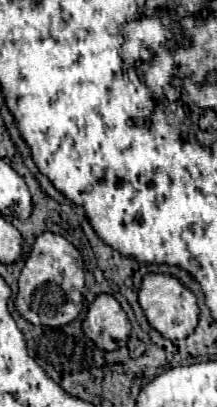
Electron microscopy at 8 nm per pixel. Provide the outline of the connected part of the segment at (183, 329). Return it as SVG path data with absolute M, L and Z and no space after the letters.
M149 274L143 278L143 284L141 284L137 296L139 296L139 306L143 308L149 324L163 338L181 340L181 338L187 338L195 330L197 318L199 318L197 298L191 290L181 286L179 280L175 280L171 276L163 276L163 274Z

